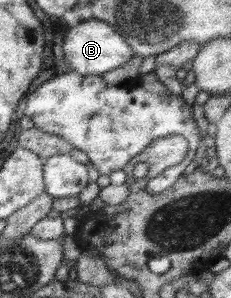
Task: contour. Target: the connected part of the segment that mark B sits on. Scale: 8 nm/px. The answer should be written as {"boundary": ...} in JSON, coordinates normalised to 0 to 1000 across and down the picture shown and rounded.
{"boundary":[[[377,64],[325,91],[299,94],[273,141],[273,188],[307,215],[307,235],[377,252],[442,252],[455,242],[532,221],[571,198],[584,174],[545,134],[446,67]]]}

